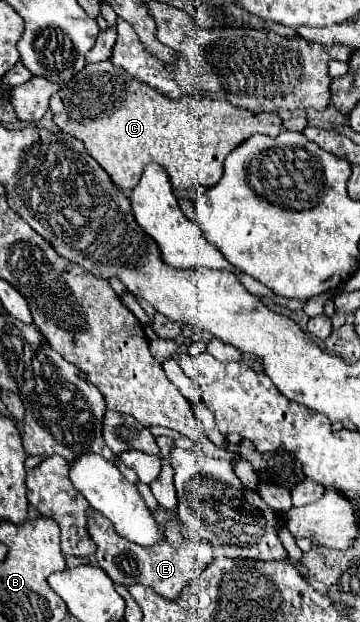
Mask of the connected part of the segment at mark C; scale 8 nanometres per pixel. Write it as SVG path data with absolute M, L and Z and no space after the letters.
M110 62L86 64L72 82L52 96L50 112L54 124L62 132L78 138L88 154L108 172L110 180L124 192L136 186L144 166L150 162L166 170L172 188L210 188L222 176L224 158L242 140L252 134L278 136L282 126L274 114L238 112L210 98L184 96L180 100L168 100Z

